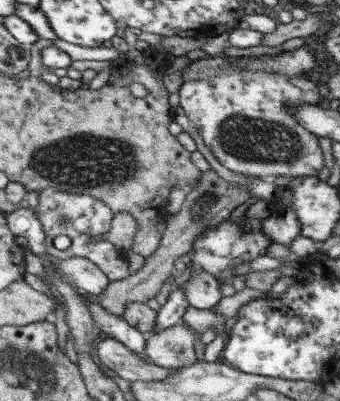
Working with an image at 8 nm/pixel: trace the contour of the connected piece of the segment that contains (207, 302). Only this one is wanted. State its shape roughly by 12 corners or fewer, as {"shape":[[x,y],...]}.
{"shape":[[192,272],[190,307],[210,309],[223,297],[216,274]]}

